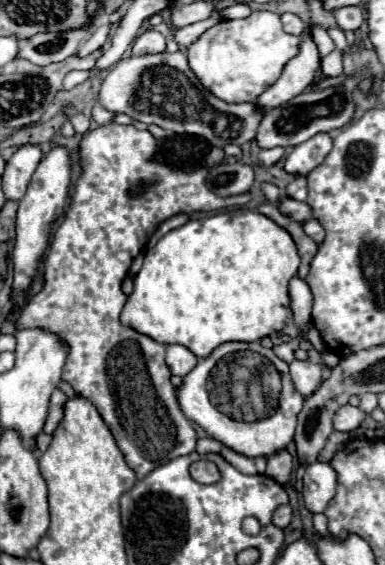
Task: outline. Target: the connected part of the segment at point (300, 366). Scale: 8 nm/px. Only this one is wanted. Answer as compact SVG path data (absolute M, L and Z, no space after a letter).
M295 359L289 363L289 375L291 375L295 389L303 397L309 397L321 385L323 369L321 369L321 365L315 365L311 361L297 361Z

